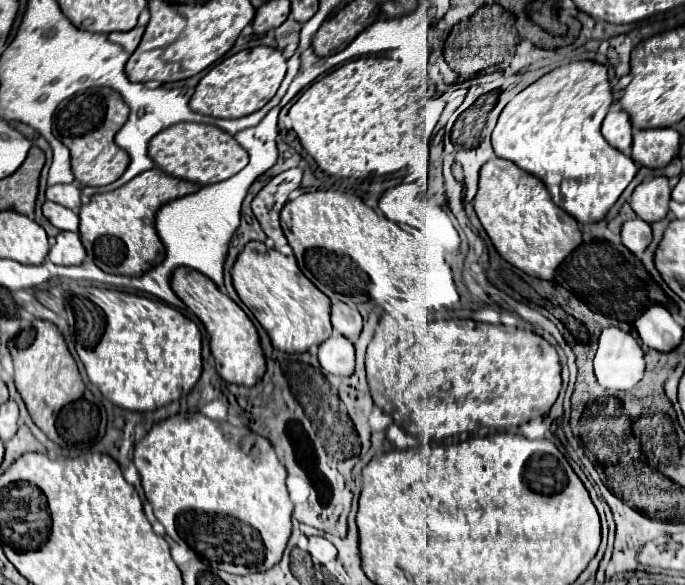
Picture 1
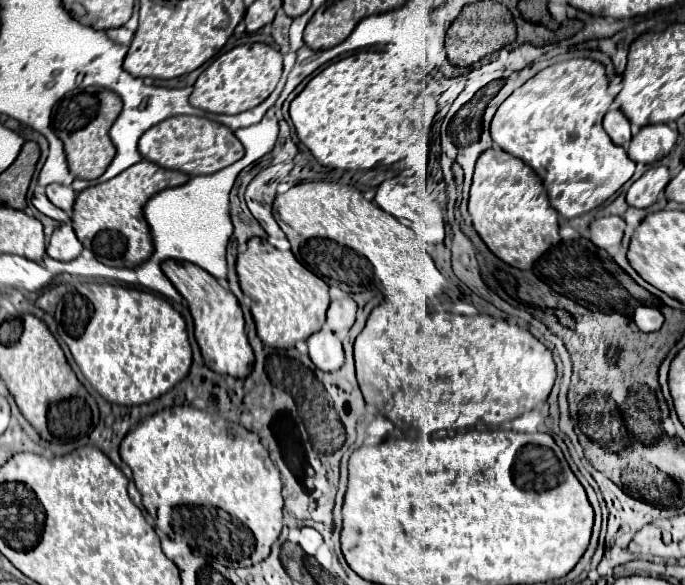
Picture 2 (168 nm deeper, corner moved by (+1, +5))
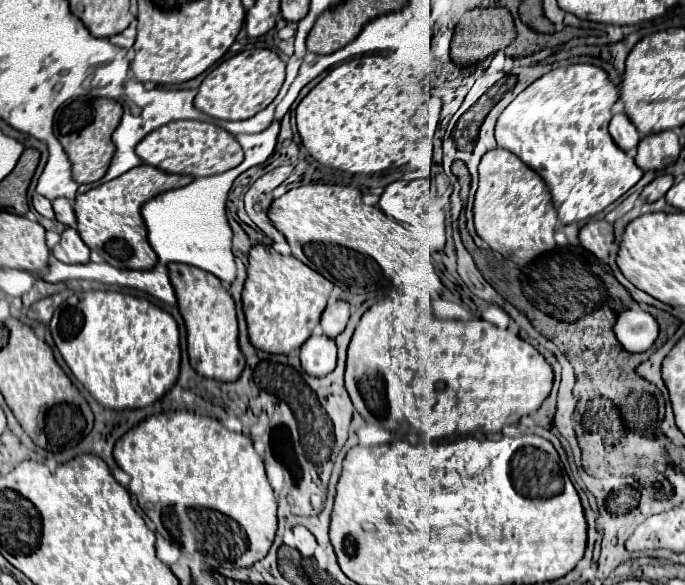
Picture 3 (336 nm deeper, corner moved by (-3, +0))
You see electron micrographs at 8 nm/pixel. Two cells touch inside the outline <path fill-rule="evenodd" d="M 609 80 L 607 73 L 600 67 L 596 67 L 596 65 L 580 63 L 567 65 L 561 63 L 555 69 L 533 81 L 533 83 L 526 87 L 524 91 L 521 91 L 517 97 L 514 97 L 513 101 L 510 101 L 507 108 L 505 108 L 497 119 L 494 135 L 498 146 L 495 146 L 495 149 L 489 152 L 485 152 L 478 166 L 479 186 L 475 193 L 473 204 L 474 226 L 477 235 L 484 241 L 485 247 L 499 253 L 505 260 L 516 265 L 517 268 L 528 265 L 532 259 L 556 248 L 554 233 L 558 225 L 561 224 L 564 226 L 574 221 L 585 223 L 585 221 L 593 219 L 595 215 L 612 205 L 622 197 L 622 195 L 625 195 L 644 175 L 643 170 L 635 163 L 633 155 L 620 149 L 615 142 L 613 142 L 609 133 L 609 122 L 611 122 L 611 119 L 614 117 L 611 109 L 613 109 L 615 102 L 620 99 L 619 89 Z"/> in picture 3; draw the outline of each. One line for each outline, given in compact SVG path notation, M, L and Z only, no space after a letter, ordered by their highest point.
M561 63L514 97L497 119L494 135L498 146L514 153L545 181L558 213L559 225L593 219L625 195L644 175L633 155L620 149L609 133L609 122L614 117L611 109L620 99L619 89L609 80L607 73L596 65Z
M499 146L485 152L478 167L479 186L474 196L473 216L475 231L485 247L499 253L517 268L528 265L532 259L556 248L554 233L559 225L558 213L553 206L551 192L541 176L514 153Z

